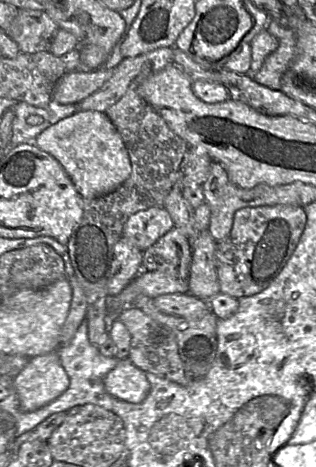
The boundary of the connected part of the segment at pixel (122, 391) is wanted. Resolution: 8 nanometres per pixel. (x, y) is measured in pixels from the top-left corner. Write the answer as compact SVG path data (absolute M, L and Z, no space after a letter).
M121 359L103 378L105 390L112 396L130 402L142 402L150 390L146 372L129 359Z

